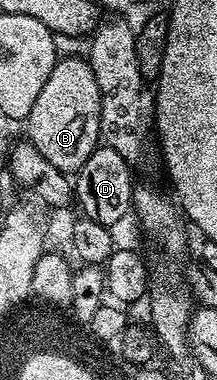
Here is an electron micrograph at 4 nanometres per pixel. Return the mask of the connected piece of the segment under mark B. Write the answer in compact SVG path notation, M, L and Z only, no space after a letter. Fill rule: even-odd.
M79 56L57 59L54 70L50 70L50 78L46 78L46 86L42 86L30 109L26 127L26 139L41 152L42 158L66 174L80 171L82 162L86 162L101 143L100 91L87 59Z

